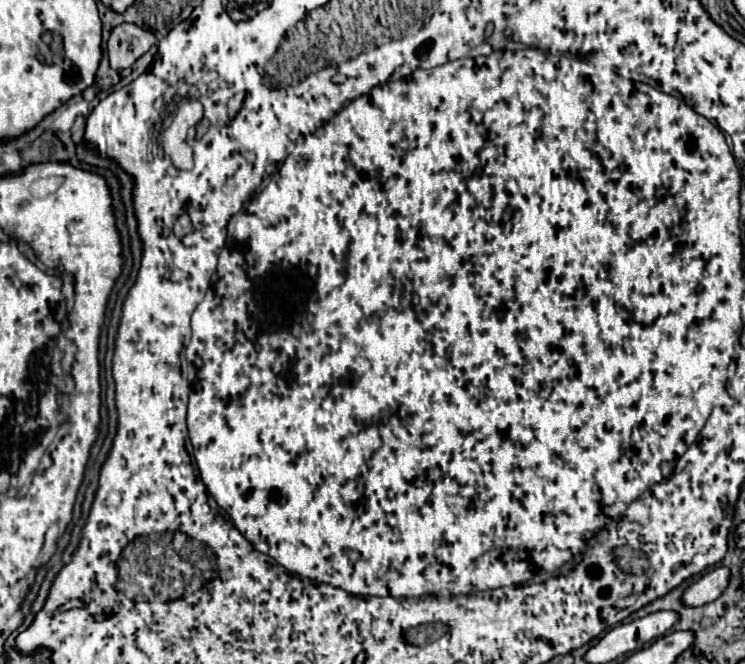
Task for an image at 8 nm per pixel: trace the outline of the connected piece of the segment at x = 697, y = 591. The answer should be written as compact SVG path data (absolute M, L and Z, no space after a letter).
M715 567L707 571L703 577L699 577L693 585L689 585L681 595L681 601L685 607L701 607L705 603L711 603L723 593L727 581L729 581L729 569Z

